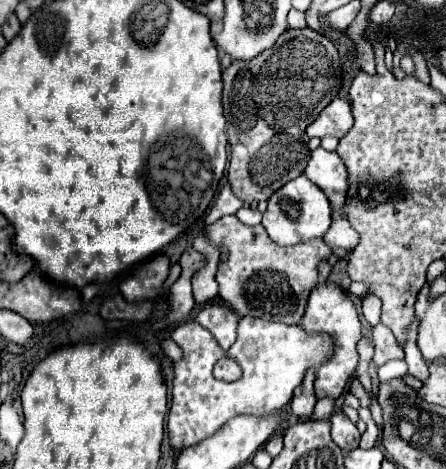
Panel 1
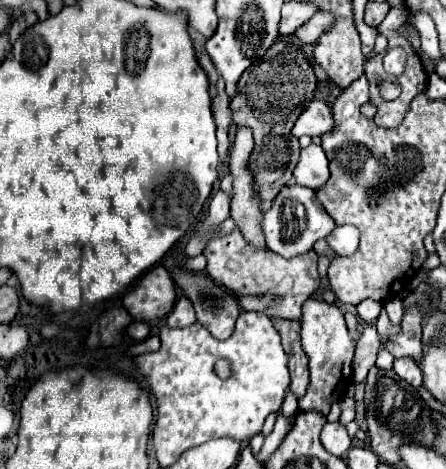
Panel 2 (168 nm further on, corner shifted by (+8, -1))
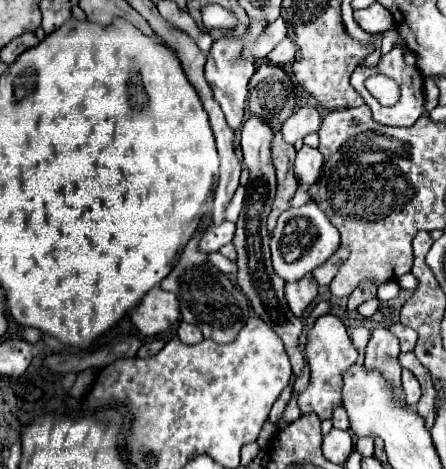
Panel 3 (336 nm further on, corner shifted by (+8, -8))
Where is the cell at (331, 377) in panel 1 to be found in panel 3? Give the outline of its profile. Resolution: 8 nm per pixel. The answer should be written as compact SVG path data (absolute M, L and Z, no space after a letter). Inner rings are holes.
M326 314L326 316L320 316L314 322L314 326L308 330L308 342L306 342L304 352L306 352L306 360L310 366L310 384L304 390L304 394L298 396L298 406L304 414L314 412L322 420L332 418L334 408L342 404L342 384L344 384L342 374L356 362L358 350L352 344L342 320L334 314Z

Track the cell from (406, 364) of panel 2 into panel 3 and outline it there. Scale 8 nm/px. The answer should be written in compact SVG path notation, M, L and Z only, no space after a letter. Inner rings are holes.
M402 370L402 390L404 390L406 402L410 406L418 404L418 400L420 400L420 384L418 384L416 376L410 370Z

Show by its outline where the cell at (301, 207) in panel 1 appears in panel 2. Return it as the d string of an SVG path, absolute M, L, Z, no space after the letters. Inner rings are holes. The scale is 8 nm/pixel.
M286 185L284 189L280 189L272 209L266 211L262 219L262 229L266 235L268 249L284 259L292 259L296 255L304 255L312 251L314 243L318 239L328 237L334 227L336 223L332 221L332 217L328 217L328 213L324 213L324 207L316 199L316 193L300 185Z

